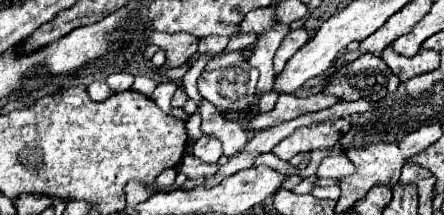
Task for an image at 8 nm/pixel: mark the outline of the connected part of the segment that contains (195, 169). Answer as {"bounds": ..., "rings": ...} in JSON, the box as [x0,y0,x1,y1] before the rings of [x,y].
{"bounds":[178,154,219,179],"rings":[[[186,154],[180,162],[178,172],[183,172],[189,179],[207,178],[219,169],[217,163],[206,163],[192,154]]]}

